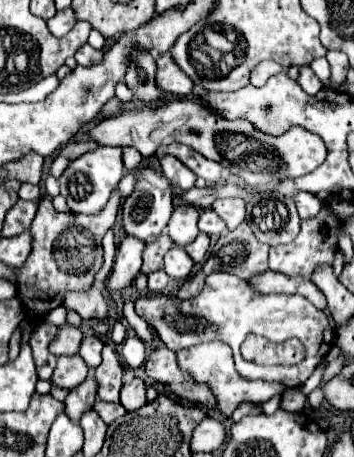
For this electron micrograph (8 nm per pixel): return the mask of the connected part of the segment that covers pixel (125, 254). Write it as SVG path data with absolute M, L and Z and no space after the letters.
M134 236L124 238L124 242L120 244L118 254L116 254L112 274L106 284L106 288L110 292L124 290L126 286L130 286L134 282L134 278L142 266L142 250L144 250L142 240L134 240Z

